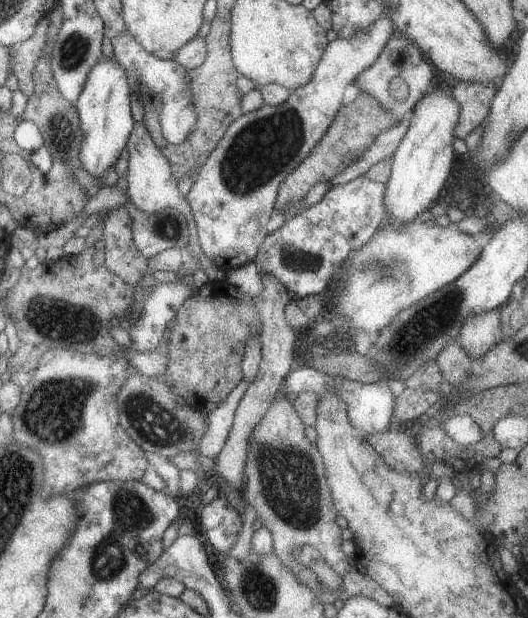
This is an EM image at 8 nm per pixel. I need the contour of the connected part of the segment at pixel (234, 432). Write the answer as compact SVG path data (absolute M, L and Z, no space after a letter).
M259 272L259 277L261 277L263 289L253 299L253 303L261 315L261 333L259 333L261 361L258 365L257 377L251 385L247 386L243 397L239 400L237 409L235 409L231 431L229 431L223 449L216 455L212 472L221 479L225 479L225 483L229 487L233 487L233 489L239 487L239 490L242 490L244 484L244 465L251 432L263 419L275 401L275 396L278 395L282 381L286 379L286 375L295 366L293 349L296 347L297 339L284 316L285 305L292 297L273 275Z

